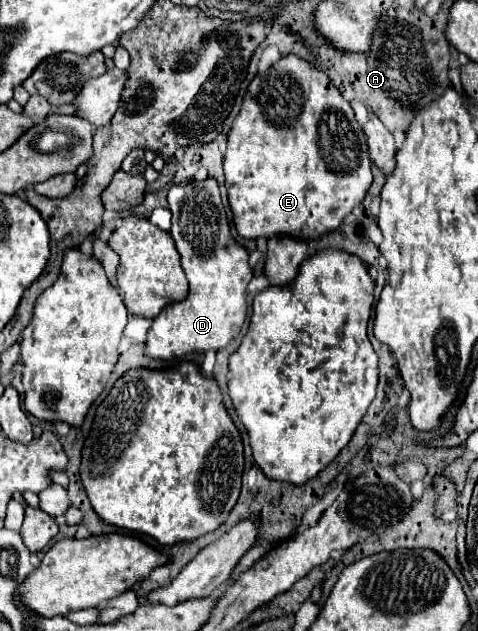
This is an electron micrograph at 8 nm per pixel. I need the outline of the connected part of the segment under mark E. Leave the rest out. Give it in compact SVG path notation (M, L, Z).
M295 54L281 56L265 74L251 80L241 112L231 126L223 170L233 222L243 238L291 234L293 238L313 240L339 228L343 218L363 202L373 182L365 132L357 124L351 104L341 98L325 70Z

